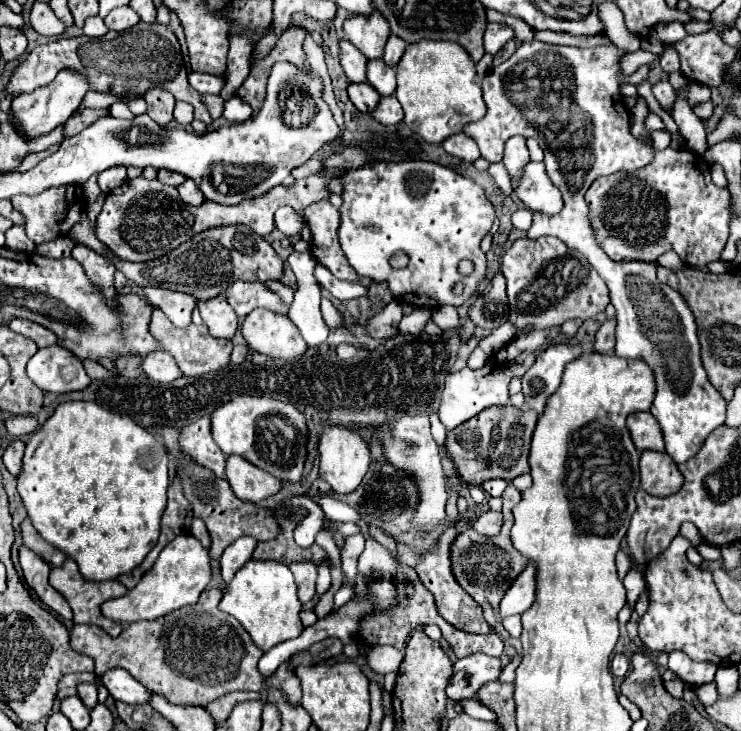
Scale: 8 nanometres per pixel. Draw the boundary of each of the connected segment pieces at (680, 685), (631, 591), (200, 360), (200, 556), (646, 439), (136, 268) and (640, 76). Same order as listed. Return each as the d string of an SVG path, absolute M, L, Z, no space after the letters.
M666 670L666 672L662 674L662 678L664 678L666 690L668 690L674 698L682 698L682 692L684 692L686 682L684 682L682 678L678 678L678 676L676 676L674 672L670 672L670 670Z
M636 564L628 570L628 574L626 574L626 578L624 578L624 586L626 586L626 590L628 590L628 604L630 604L630 608L634 608L638 596L646 590L644 574L642 574L642 570L640 570Z
M154 310L152 320L150 320L150 332L152 336L156 336L156 340L160 342L162 350L166 350L168 354L174 356L178 368L184 372L184 376L202 376L206 372L212 370L220 370L224 366L230 364L230 354L232 354L232 342L230 340L220 340L210 336L208 328L190 324L188 328L176 328L160 310Z
M180 534L160 552L154 566L142 576L142 580L132 590L128 590L122 598L112 598L102 604L102 614L124 626L140 620L156 620L178 608L196 604L210 578L212 564L208 550L192 534Z
M636 412L628 416L628 430L640 452L644 450L664 450L662 430L650 412Z
M86 210L82 212L82 220L70 230L76 242L84 242L84 246L92 248L94 252L100 252L102 256L110 258L120 272L128 280L132 280L138 286L160 286L176 292L184 292L190 296L196 296L198 300L212 300L224 292L224 288L236 280L254 280L254 282L266 282L266 280L280 280L284 274L284 260L274 252L274 248L252 228L238 224L238 226L218 226L204 230L184 244L180 244L176 250L150 260L150 262L126 262L120 260L114 252L104 248L104 244L96 238L94 230L90 228Z
M648 65L641 66L631 76L622 75L622 82L630 83L637 86L638 84L640 84L641 82L643 82L648 78L648 73L649 73L649 66Z

